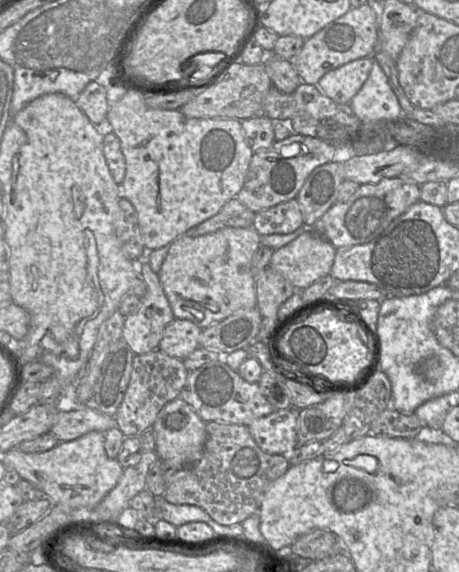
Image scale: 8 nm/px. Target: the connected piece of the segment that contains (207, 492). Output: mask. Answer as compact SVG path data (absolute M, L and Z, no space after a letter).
M212 421L206 423L206 432L201 459L178 469L163 498L172 504L201 507L221 525L242 523L259 511L266 491L287 472L290 461L287 456L262 451L247 425Z

